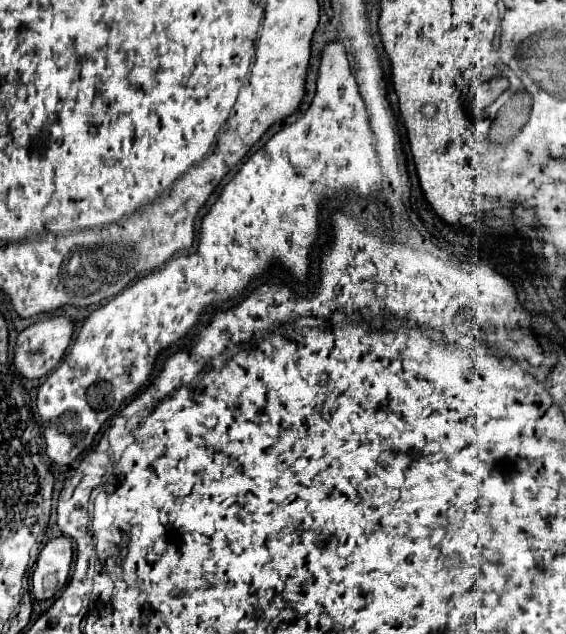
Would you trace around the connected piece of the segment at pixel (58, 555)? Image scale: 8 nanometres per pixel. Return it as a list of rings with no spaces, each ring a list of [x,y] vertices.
[[[69,537],[51,539],[39,553],[33,571],[33,593],[37,599],[51,599],[69,577],[73,561],[73,543]]]

